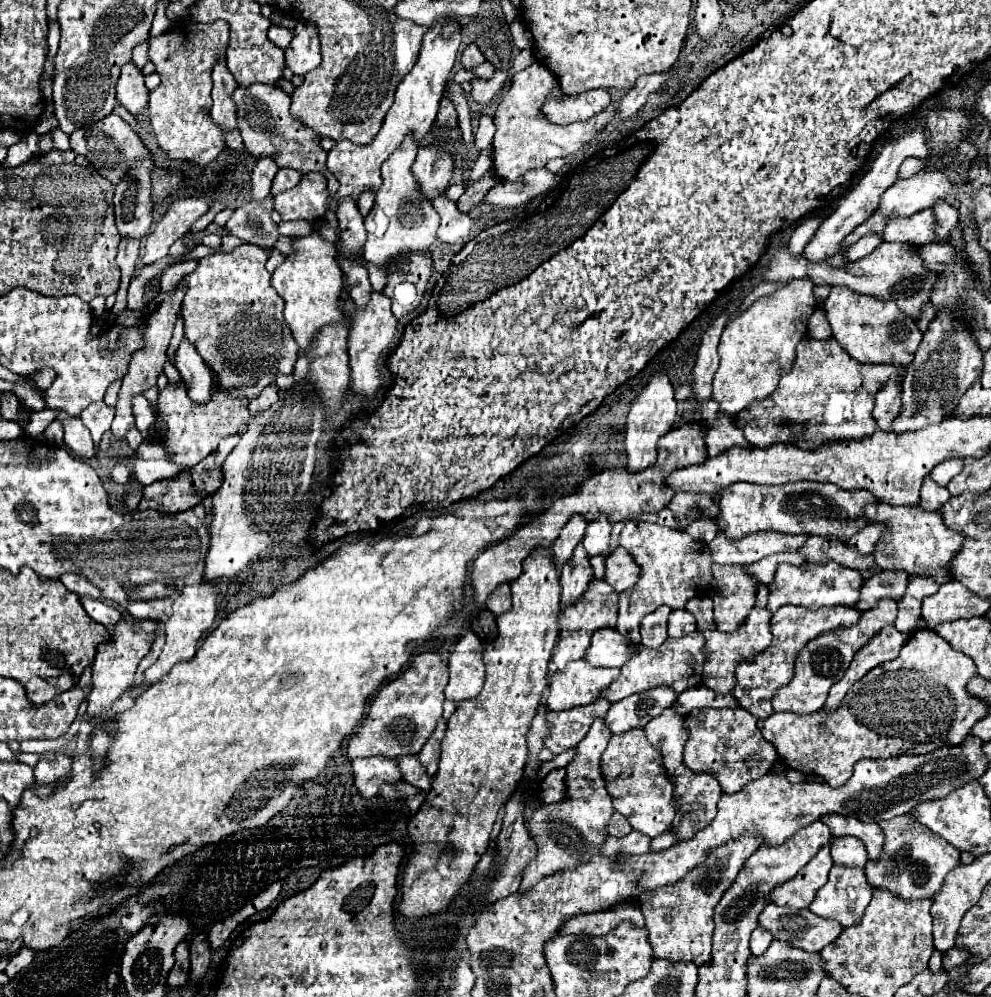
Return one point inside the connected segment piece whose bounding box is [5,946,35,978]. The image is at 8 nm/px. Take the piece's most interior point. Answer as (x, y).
(24, 959)

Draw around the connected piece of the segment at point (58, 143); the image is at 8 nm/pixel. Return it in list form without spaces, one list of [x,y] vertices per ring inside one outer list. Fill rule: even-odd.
[[[55,127],[49,132],[53,137],[53,143],[56,149],[66,151],[70,149],[69,135],[61,131],[60,128]]]

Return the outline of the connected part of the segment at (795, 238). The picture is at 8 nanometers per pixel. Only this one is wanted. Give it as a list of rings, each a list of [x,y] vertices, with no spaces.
[[[807,218],[807,220],[803,220],[797,228],[795,228],[795,232],[793,232],[793,236],[791,236],[791,240],[789,240],[789,250],[791,250],[791,254],[803,254],[803,246],[809,242],[809,238],[813,236],[813,232],[819,228],[819,224],[821,224],[821,218]]]

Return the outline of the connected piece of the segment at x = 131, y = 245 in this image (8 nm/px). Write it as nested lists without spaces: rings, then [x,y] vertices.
[[[121,240],[119,244],[119,254],[117,254],[117,266],[121,268],[121,282],[119,282],[119,290],[117,290],[117,302],[111,308],[111,314],[117,316],[121,314],[127,306],[127,286],[133,278],[135,272],[135,264],[139,258],[139,240]]]

